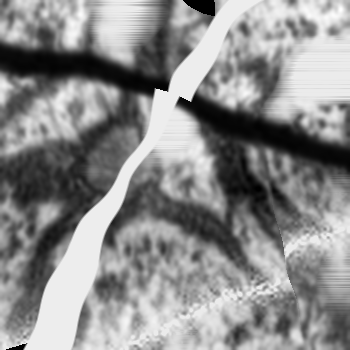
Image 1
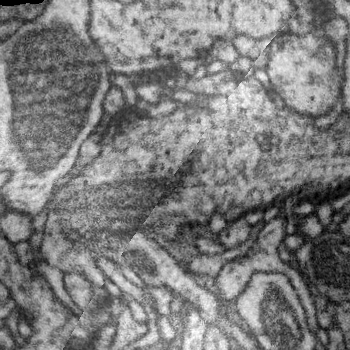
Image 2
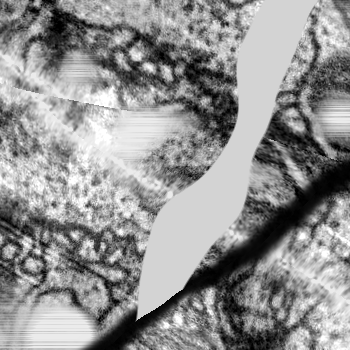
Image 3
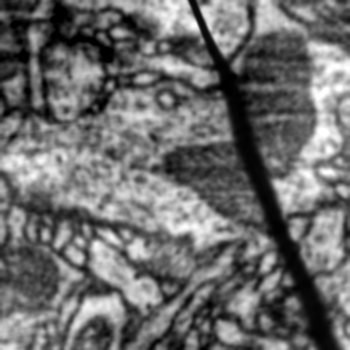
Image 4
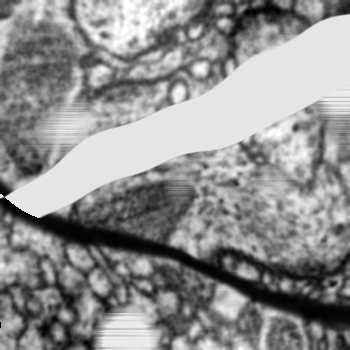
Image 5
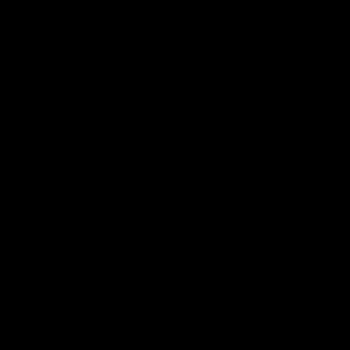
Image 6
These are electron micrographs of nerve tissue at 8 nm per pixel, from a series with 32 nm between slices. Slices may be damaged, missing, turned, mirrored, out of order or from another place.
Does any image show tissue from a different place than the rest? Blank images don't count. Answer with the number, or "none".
1

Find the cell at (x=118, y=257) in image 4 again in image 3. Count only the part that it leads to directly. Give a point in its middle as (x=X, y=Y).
(x=60, y=273)

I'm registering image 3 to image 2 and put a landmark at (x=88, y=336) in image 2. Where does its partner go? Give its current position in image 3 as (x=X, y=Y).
(x=244, y=339)

